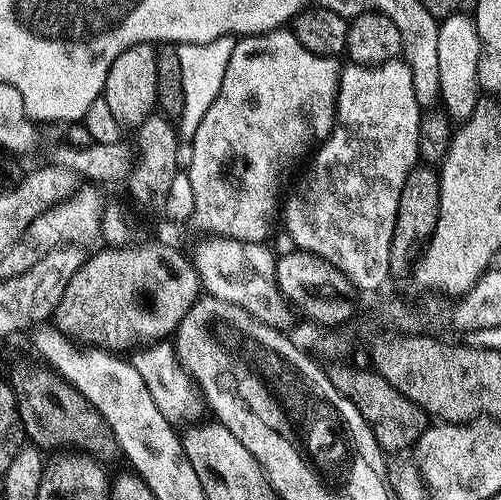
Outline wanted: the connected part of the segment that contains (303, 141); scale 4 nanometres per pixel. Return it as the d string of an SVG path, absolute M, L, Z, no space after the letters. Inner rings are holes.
M289 28L250 34L237 41L231 60L227 60L227 72L223 72L219 96L215 96L211 108L207 108L207 116L203 116L191 140L193 151L189 154L187 167L195 195L191 226L202 230L202 235L215 238L262 243L268 239L273 221L276 218L278 221L283 206L281 174L288 172L289 162L305 153L308 155L333 131L333 119L337 117L337 85L342 72L337 64L337 58L307 52Z

